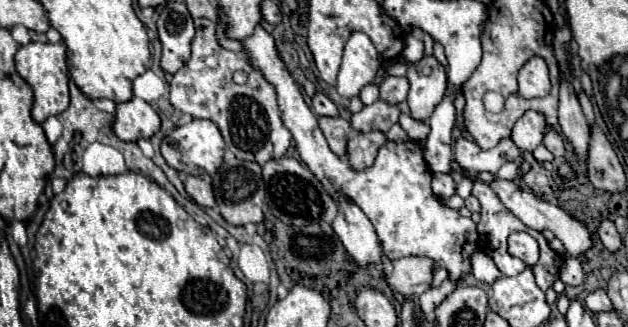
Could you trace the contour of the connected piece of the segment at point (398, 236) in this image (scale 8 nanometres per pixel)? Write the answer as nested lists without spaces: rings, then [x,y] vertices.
[[[257,26],[255,32],[247,40],[243,40],[243,48],[251,56],[251,62],[263,72],[263,76],[271,84],[275,84],[283,122],[293,134],[301,160],[317,176],[317,180],[329,194],[343,192],[343,196],[359,204],[359,208],[377,230],[377,236],[389,260],[427,256],[435,264],[435,270],[445,268],[449,272],[451,282],[459,282],[463,276],[471,274],[471,256],[479,248],[479,234],[475,230],[475,222],[471,218],[463,218],[457,210],[449,208],[433,194],[431,170],[427,168],[427,162],[423,158],[423,148],[417,142],[385,142],[379,148],[379,154],[371,168],[365,168],[361,172],[351,170],[347,158],[335,156],[331,152],[317,124],[317,116],[303,102],[299,86],[279,60],[273,36]]]

